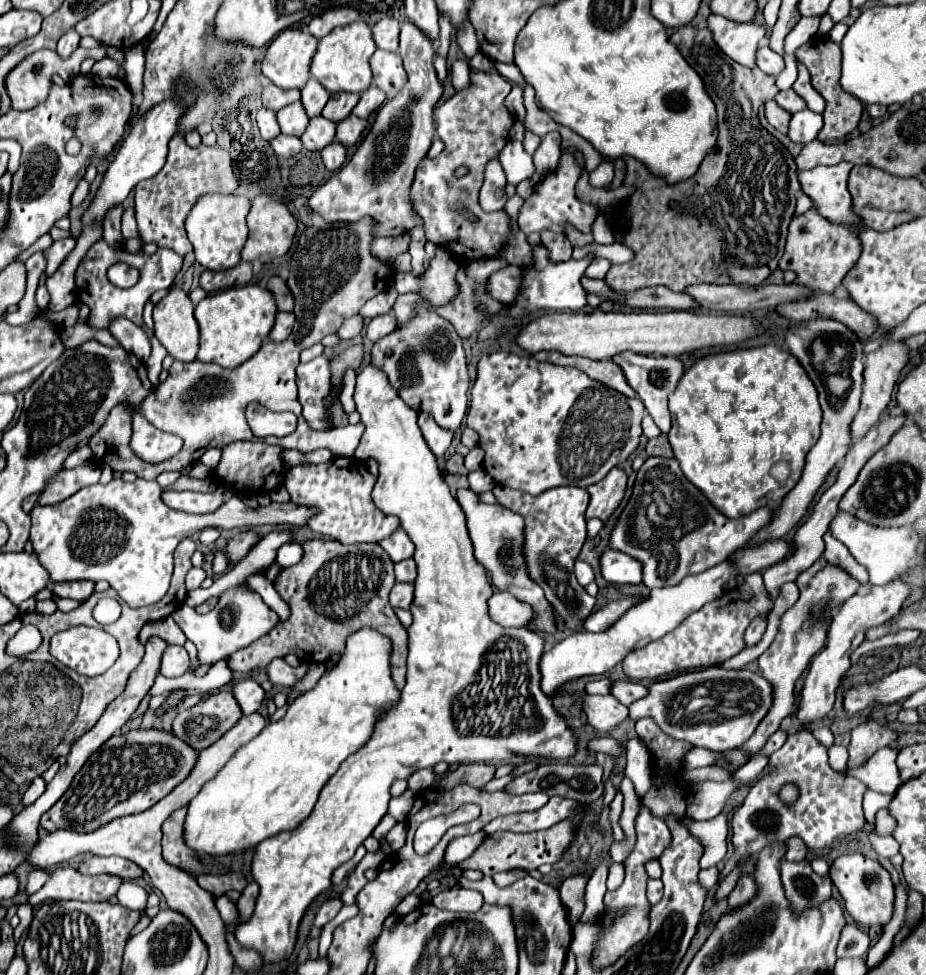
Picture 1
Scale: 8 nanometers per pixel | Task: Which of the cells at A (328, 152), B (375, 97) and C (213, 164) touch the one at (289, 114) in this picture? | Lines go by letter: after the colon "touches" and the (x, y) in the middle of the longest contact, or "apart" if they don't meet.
A: apart
B: apart
C: apart

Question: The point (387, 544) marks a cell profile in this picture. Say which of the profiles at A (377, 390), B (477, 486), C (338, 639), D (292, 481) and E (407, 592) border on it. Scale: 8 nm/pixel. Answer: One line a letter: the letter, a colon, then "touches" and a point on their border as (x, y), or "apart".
A: touches (409, 538)
B: apart
C: touches (387, 553)
D: touches (389, 535)
E: apart

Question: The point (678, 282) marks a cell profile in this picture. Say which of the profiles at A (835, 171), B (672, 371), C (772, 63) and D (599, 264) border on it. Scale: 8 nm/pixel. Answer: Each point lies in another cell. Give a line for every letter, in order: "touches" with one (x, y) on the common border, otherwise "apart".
A: touches (799, 181)
B: apart
C: touches (765, 72)
D: touches (607, 271)

